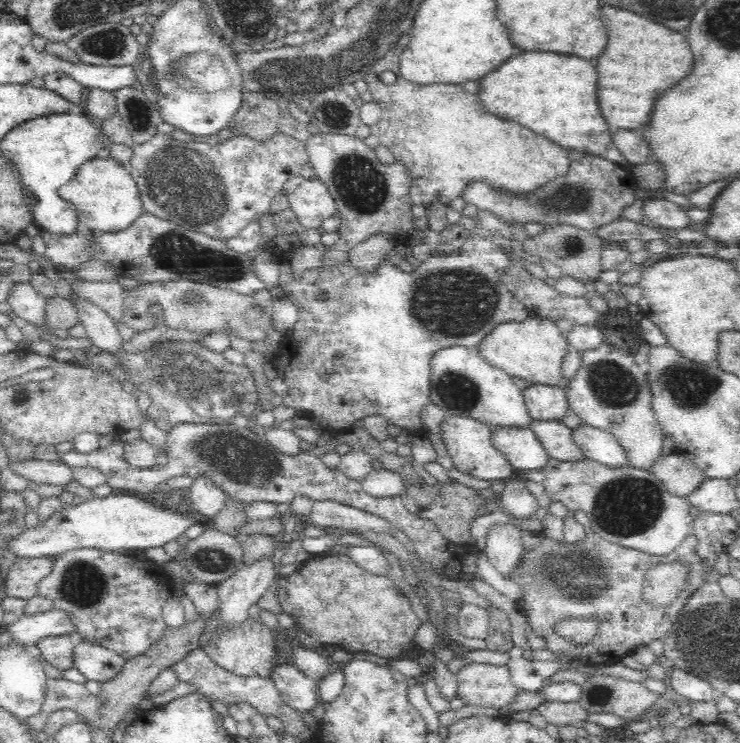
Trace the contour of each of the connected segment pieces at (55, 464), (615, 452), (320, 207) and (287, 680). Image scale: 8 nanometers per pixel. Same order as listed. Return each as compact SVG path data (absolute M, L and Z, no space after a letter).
M27 459L26 462L14 464L9 462L11 470L26 480L36 482L36 484L50 484L50 486L60 486L65 490L67 486L75 480L74 469L66 466L62 461L48 461L42 459Z
M584 423L572 429L572 437L586 459L598 461L610 468L631 466L624 447L618 443L619 439L612 433L602 432Z
M315 177L304 179L287 197L287 201L303 230L318 230L326 218L337 212L325 184Z
M281 662L273 668L271 679L280 691L282 699L298 712L309 712L317 706L317 681L304 676L299 668Z

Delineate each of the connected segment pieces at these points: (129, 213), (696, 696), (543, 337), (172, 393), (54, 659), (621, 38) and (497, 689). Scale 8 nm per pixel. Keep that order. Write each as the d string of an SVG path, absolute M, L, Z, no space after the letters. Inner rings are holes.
M111 157L96 158L83 165L74 179L60 190L60 196L70 201L78 211L78 220L92 233L114 233L128 228L143 211L137 182L129 169Z
M674 669L668 687L677 696L682 696L691 702L710 702L716 697L715 690L701 678L684 670Z
M530 315L524 322L506 322L496 328L478 346L480 356L511 377L522 378L530 385L545 384L566 389L568 377L562 373L562 362L567 355L569 344L560 333L556 323Z
M195 341L154 343L147 351L128 353L114 360L114 366L130 369L131 388L152 398L146 414L167 433L176 424L234 424L234 416L250 417L260 400L254 377L247 365L226 362L223 354L200 346Z
M73 635L50 636L44 638L37 647L48 664L58 670L74 668L74 648L76 639Z
M601 6L602 22L608 24L608 48L598 58L597 102L604 120L613 130L643 129L654 116L658 98L694 70L694 58L685 33L650 21L624 8Z
M468 663L455 673L456 696L466 706L505 710L518 695L504 665Z

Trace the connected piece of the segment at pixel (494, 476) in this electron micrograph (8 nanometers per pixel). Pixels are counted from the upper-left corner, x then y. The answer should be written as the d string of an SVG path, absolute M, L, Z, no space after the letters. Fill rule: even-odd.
M446 415L440 424L441 438L453 467L482 480L511 480L514 468L509 460L492 444L492 428L470 417Z

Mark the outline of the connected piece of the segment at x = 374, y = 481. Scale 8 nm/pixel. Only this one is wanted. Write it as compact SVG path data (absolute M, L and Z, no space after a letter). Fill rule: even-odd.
M373 469L364 480L359 482L364 491L377 498L401 496L406 484L405 478L391 470Z

